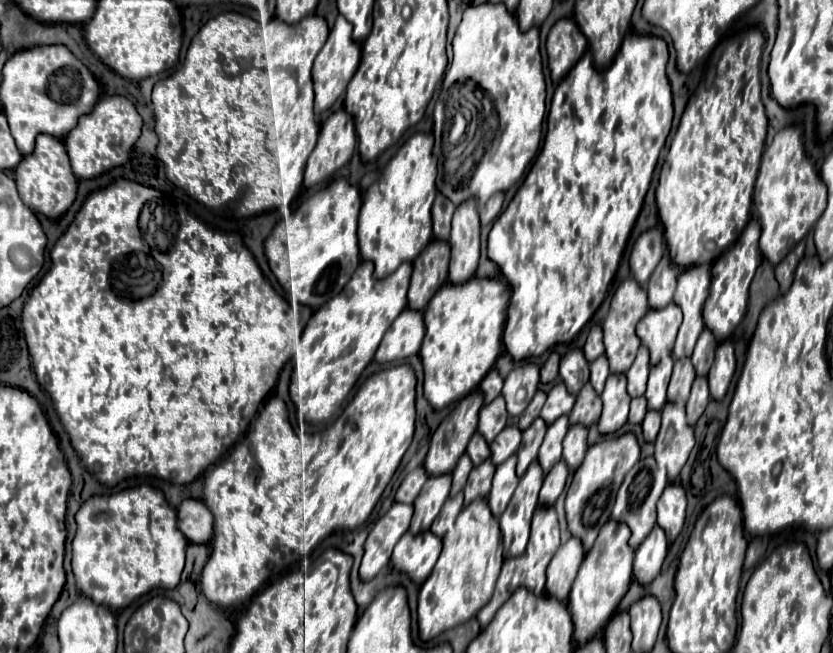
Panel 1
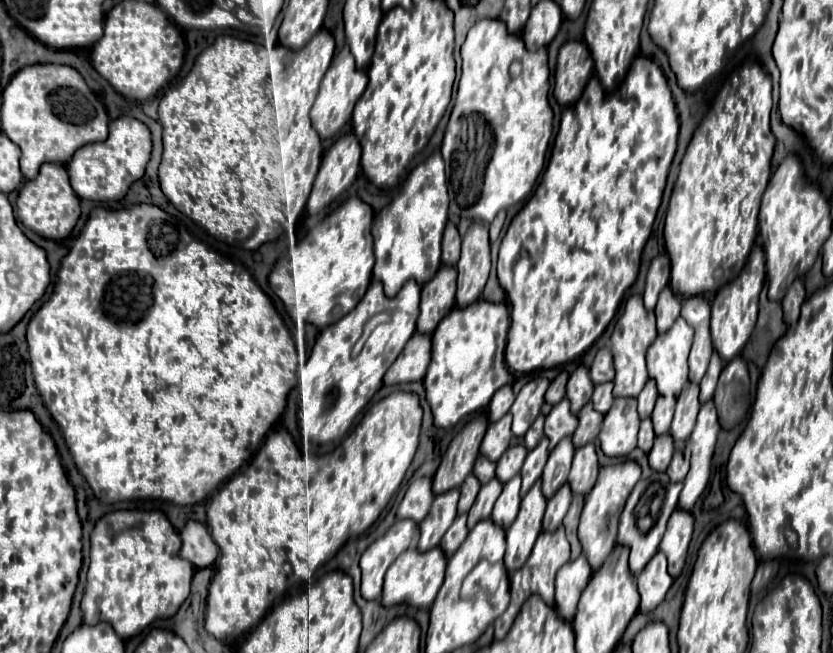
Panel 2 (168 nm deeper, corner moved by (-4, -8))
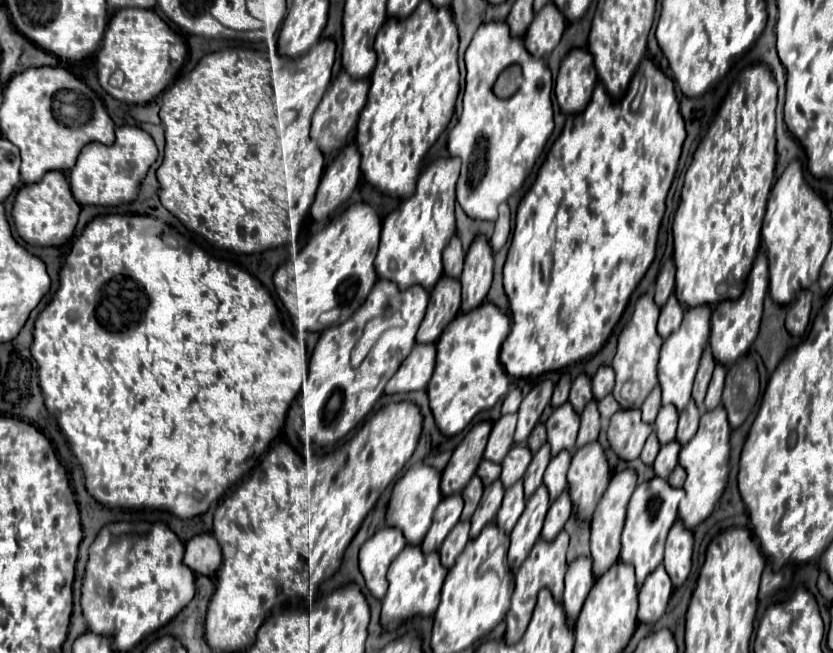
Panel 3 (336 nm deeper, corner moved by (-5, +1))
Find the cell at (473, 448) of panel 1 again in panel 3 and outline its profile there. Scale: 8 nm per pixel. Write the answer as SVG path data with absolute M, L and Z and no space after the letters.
M482 460L480 462L480 466L478 466L478 476L482 478L482 482L484 482L484 486L488 486L488 484L492 484L498 476L500 476L500 464L494 464L494 462L488 462L488 460Z

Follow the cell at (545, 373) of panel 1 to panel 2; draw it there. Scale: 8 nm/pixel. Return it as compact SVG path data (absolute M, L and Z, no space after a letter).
M563 371L563 373L559 373L559 375L555 377L555 381L549 385L547 395L545 395L545 401L547 401L549 405L557 405L557 403L565 397L565 385L567 385L567 379L569 379L569 375Z

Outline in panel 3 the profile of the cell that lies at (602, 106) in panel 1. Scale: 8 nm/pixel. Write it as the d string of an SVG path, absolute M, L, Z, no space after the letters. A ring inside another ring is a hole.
M650 58L640 62L624 98L614 100L598 82L584 114L566 118L554 150L550 148L536 182L518 206L512 244L504 262L504 290L510 300L512 330L504 340L500 360L510 376L528 378L558 370L594 356L604 346L630 294L654 260L664 202L684 138L684 118L678 110L674 84ZM640 90L640 108L632 114L630 102Z

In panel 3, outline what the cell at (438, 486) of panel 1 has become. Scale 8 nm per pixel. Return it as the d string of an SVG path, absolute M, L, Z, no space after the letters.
M452 494L452 498L442 498L440 506L436 508L432 526L430 526L428 534L424 536L424 542L420 544L424 554L430 554L430 552L440 548L440 544L444 542L444 538L448 536L452 526L460 520L462 506L464 506L462 494Z

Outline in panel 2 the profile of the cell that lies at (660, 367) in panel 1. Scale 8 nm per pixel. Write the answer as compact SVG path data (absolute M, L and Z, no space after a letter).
M663 397L657 399L657 405L655 405L653 415L651 415L651 421L653 421L653 427L655 427L655 435L669 433L673 411L675 411L675 399L663 399Z

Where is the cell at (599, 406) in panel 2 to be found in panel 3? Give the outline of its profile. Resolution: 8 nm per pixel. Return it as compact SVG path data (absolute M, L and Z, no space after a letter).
M612 394L604 396L602 400L598 400L598 410L600 410L600 414L602 414L604 420L608 420L618 408L620 408L620 406L618 406L618 402L612 398Z

